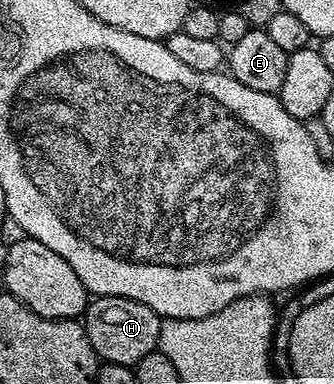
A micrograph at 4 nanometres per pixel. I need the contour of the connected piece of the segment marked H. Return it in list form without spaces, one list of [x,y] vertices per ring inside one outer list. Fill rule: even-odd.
[[[98,296],[88,301],[83,313],[83,327],[98,361],[107,364],[137,365],[147,354],[158,351],[161,343],[161,321],[151,306],[122,296]]]

